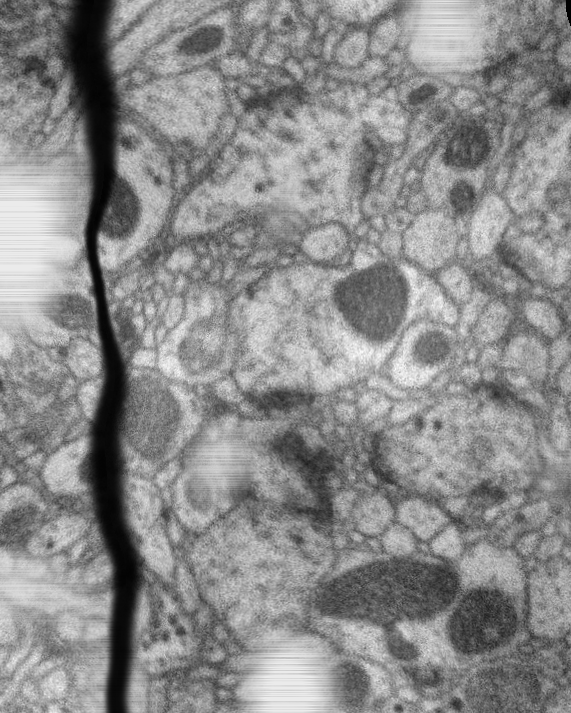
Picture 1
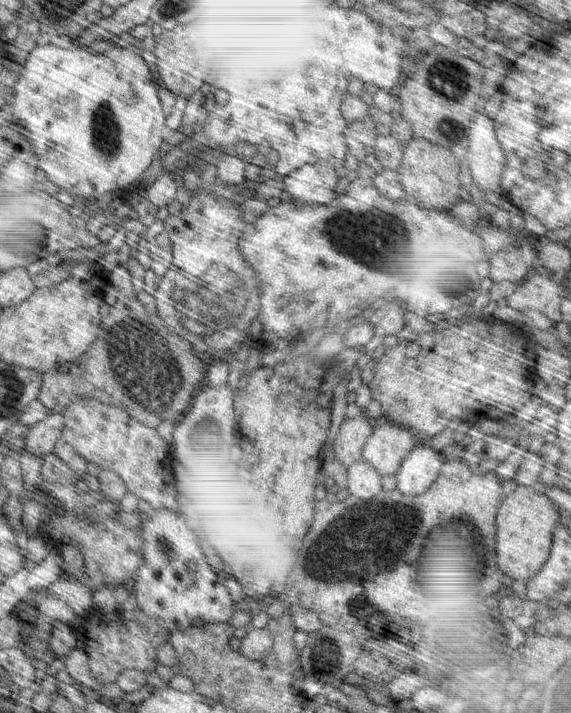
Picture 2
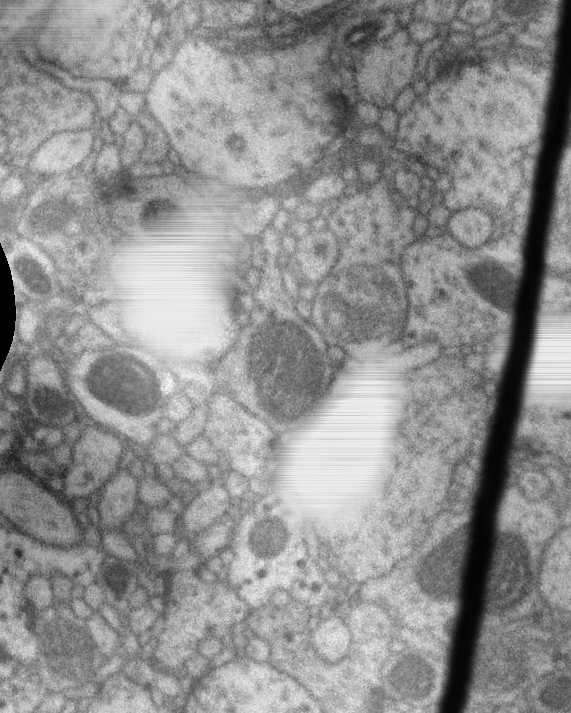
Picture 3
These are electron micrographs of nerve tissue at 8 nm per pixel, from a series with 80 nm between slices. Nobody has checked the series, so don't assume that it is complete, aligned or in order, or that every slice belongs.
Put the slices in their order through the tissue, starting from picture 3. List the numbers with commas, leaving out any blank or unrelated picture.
3, 2, 1

